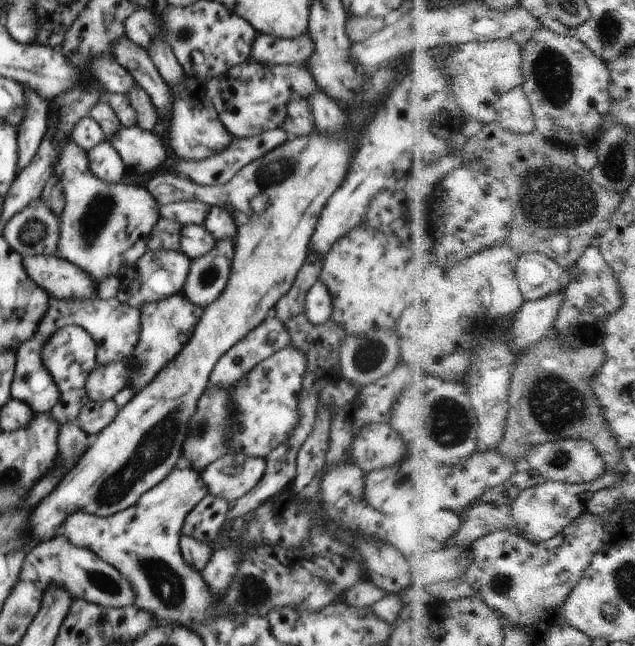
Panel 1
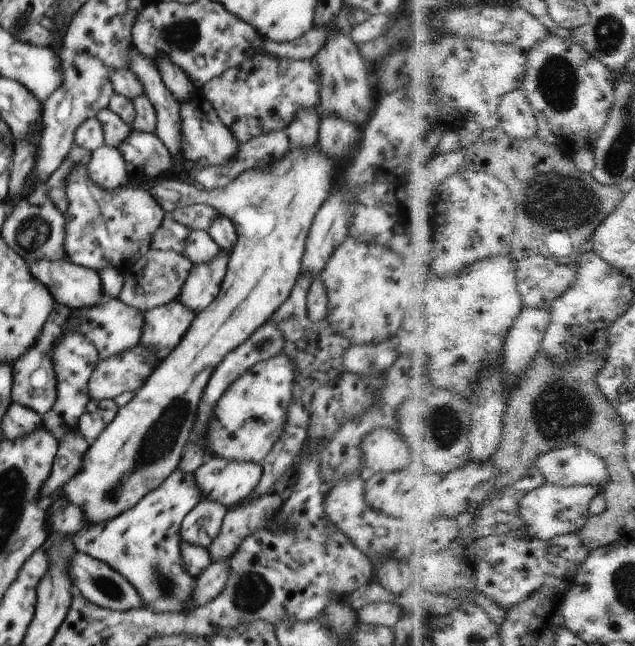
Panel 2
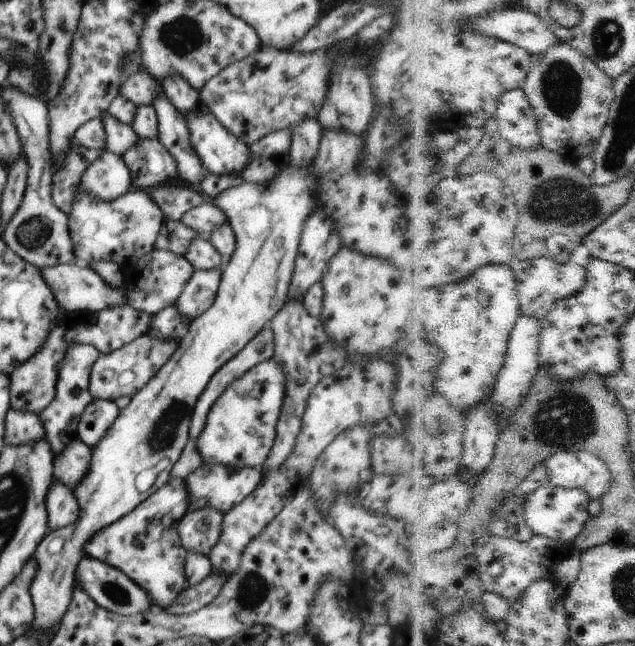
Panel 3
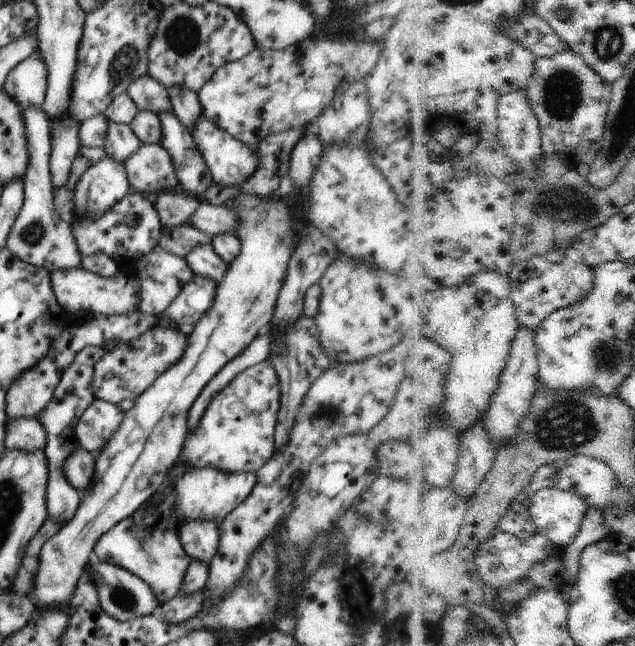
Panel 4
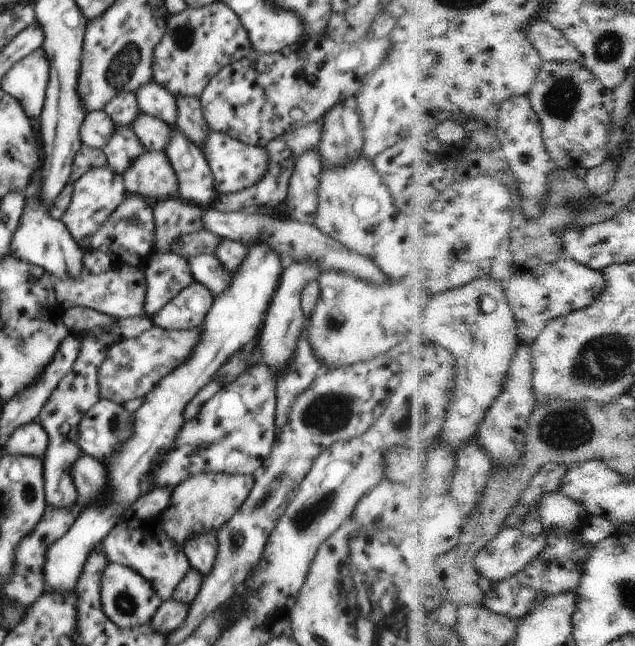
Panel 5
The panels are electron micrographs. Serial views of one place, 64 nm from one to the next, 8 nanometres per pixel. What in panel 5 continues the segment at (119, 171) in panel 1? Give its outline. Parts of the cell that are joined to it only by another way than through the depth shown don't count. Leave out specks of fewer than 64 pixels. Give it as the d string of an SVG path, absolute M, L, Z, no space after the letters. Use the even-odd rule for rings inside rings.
M110 165L91 168L74 184L71 204L60 220L81 248L81 242L102 227L107 217L118 208L127 196L123 176L116 173Z

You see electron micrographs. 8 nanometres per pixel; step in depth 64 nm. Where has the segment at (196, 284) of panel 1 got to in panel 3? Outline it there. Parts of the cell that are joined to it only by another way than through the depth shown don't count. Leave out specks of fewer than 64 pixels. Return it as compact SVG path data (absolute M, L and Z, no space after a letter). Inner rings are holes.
M201 269L193 272L178 301L174 304L182 315L194 320L200 317L204 310L210 308L218 292L220 274L222 274L220 270Z

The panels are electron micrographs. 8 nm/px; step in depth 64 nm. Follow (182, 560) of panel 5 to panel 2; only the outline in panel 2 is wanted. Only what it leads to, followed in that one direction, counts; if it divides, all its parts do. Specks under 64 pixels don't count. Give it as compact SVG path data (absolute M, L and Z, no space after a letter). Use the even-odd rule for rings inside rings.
M177 469L158 488L148 492L134 508L121 513L117 518L102 523L88 524L87 517L80 512L80 508L76 508L72 504L64 504L64 500L60 500L60 498L54 498L50 522L52 522L54 532L60 532L60 534L66 534L72 538L76 551L87 553L122 574L138 592L143 603L142 607L150 608L158 613L182 613L186 612L189 603L193 602L196 582L195 578L187 572L182 561L180 528L184 518L203 498L204 496L195 482L194 474Z

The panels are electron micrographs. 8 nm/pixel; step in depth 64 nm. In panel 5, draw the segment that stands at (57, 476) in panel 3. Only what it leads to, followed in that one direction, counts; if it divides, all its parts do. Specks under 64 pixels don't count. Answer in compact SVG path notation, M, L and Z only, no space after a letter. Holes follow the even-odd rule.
M83 454L70 469L78 494L79 504L92 504L100 500L108 486L108 470L96 458Z

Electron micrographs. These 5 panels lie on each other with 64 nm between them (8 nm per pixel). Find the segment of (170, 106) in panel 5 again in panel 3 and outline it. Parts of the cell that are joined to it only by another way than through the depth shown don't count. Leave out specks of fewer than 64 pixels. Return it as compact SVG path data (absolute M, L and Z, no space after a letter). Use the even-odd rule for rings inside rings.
M141 70L123 81L119 88L119 95L136 106L151 105L160 91L162 91L160 82L147 71Z

